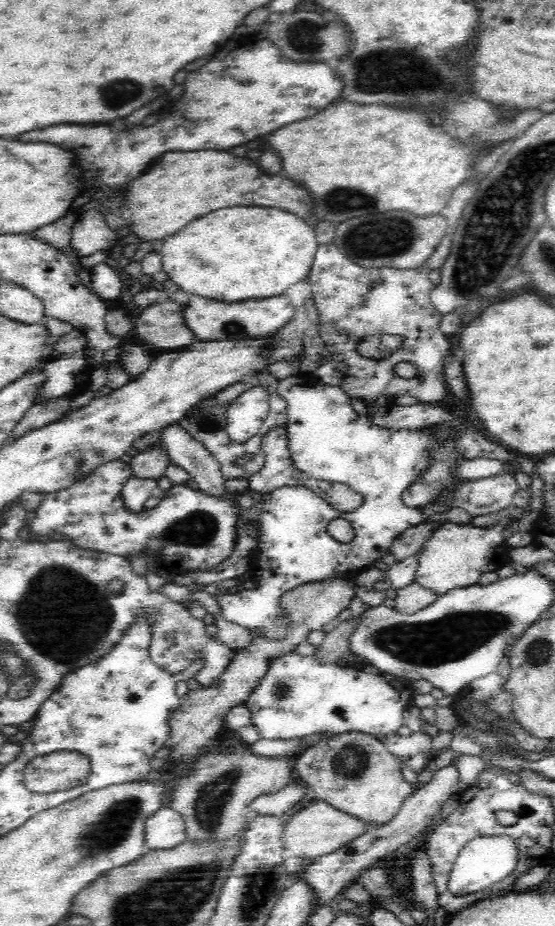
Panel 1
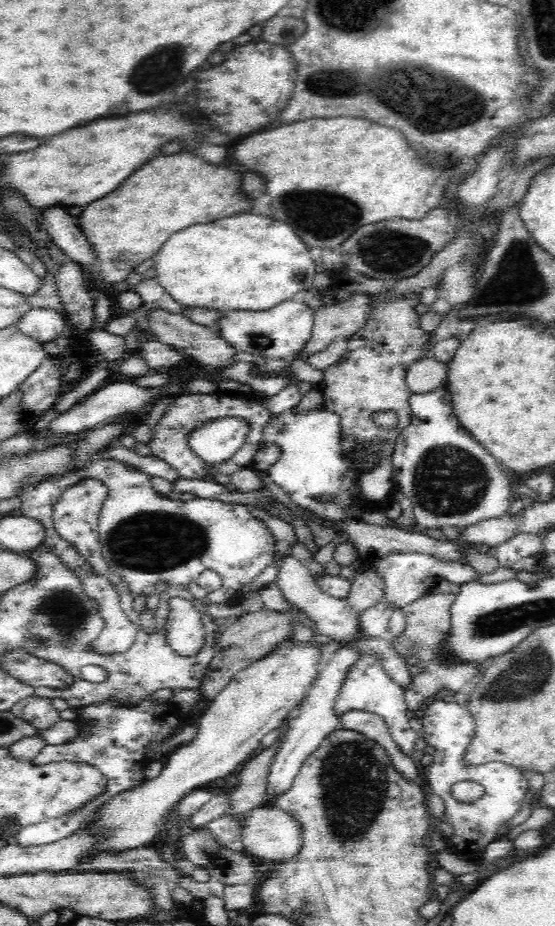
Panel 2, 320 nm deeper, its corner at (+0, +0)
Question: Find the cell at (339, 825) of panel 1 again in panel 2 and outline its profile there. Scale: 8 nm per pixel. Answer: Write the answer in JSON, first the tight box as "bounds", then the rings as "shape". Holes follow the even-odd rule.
{"bounds":[240,805,302,861],"shape":[[[261,805],[242,814],[240,839],[244,843],[245,852],[257,861],[262,858],[265,860],[284,860],[284,858],[292,858],[300,852],[302,827],[288,811],[270,805]]]}

